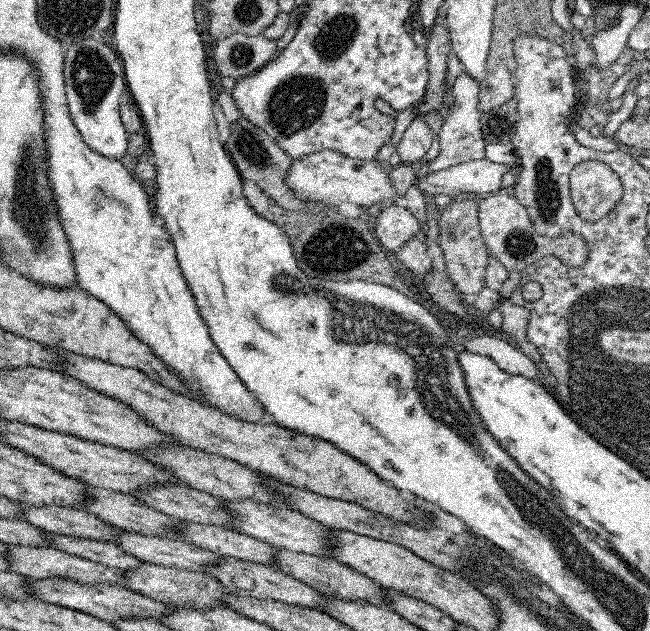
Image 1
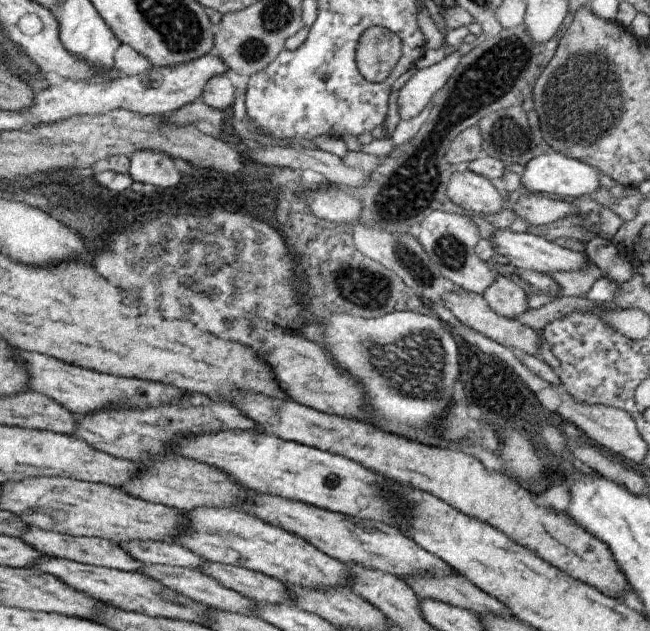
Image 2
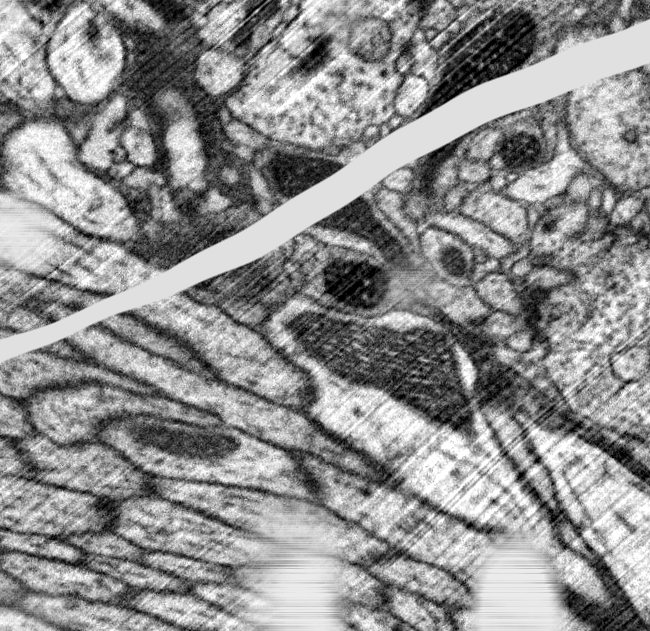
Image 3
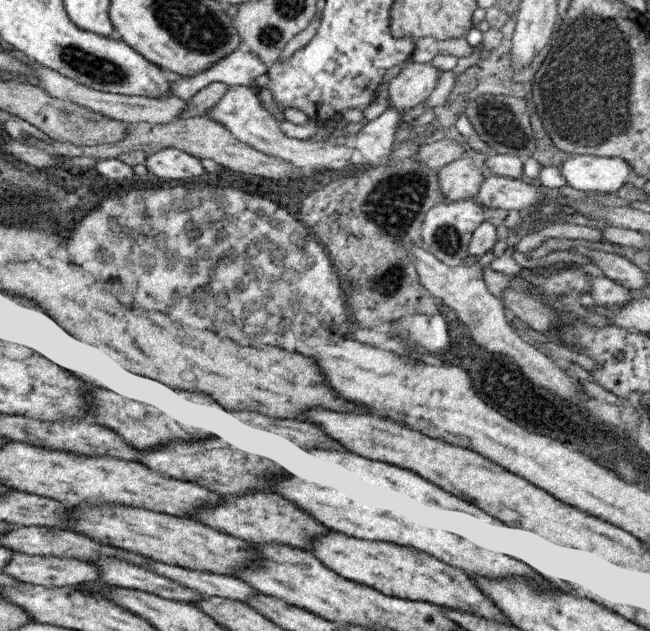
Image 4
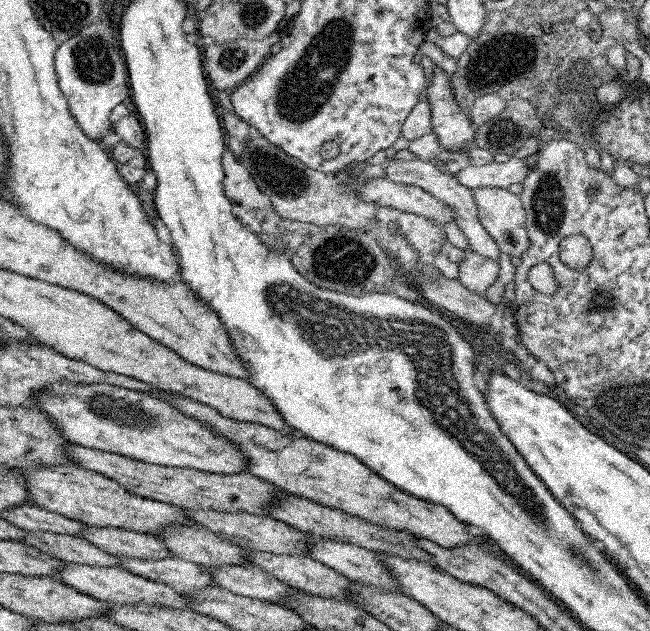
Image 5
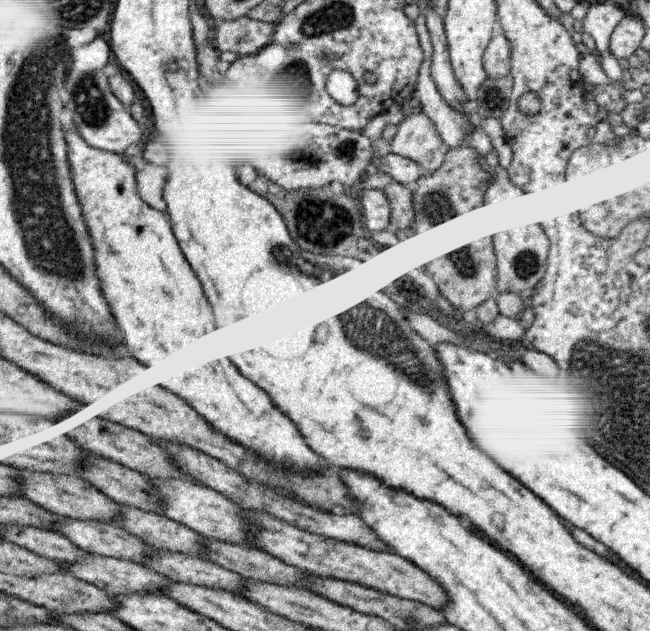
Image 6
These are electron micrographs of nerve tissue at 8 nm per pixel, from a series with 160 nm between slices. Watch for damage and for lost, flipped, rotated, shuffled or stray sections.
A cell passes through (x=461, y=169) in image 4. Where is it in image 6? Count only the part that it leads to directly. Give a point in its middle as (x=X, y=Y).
(x=520, y=246)

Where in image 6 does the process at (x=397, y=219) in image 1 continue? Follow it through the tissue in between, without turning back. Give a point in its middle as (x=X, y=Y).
(x=375, y=209)

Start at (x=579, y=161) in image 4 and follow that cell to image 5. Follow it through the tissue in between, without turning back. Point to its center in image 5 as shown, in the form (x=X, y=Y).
(x=493, y=175)

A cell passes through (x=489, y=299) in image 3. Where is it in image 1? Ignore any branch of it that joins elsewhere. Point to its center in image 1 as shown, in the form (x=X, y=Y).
(x=465, y=255)

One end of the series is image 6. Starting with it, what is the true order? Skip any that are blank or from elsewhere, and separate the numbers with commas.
6, 1, 5, 3, 2, 4

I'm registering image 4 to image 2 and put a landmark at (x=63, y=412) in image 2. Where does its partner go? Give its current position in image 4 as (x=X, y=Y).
(x=60, y=420)

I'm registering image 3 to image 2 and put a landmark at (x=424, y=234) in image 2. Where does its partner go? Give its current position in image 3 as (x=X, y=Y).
(x=430, y=246)

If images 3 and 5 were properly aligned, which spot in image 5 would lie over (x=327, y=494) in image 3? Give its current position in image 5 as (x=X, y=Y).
(x=322, y=483)

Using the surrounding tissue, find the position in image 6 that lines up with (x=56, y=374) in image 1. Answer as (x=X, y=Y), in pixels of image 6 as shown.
(x=55, y=371)

